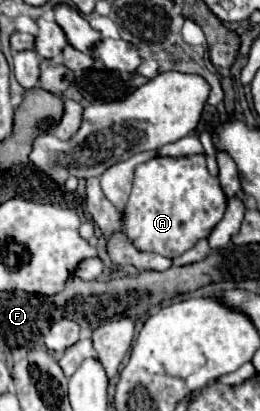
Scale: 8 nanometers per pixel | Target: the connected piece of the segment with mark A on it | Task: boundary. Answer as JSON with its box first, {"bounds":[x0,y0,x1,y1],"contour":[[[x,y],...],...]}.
{"bounds":[85,156,227,258],"contour":[[[157,156],[135,170],[133,190],[129,204],[123,214],[119,214],[99,188],[99,178],[87,180],[85,196],[87,212],[93,216],[95,224],[109,238],[115,230],[125,226],[131,242],[139,250],[157,252],[167,258],[177,258],[189,248],[193,248],[201,238],[207,238],[217,222],[225,214],[227,198],[221,190],[219,178],[211,176],[205,166],[205,156],[181,156],[163,158]]]}

